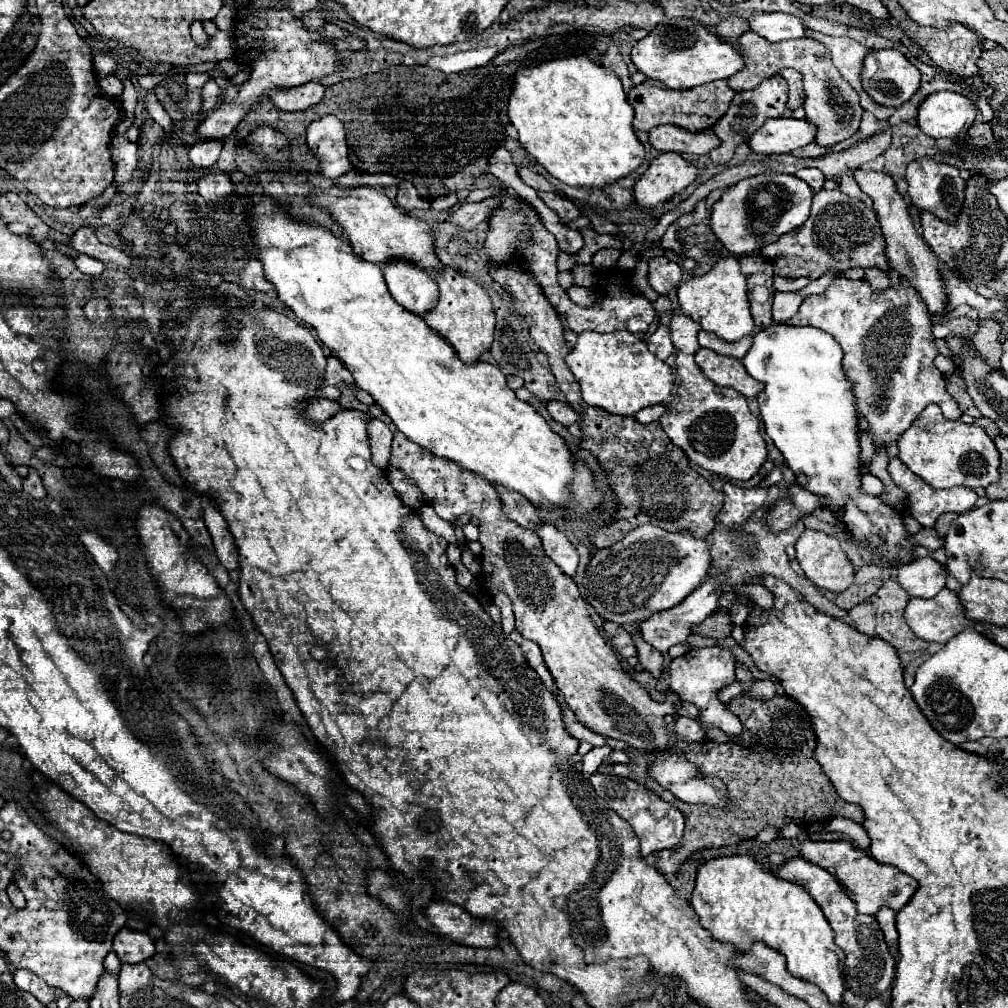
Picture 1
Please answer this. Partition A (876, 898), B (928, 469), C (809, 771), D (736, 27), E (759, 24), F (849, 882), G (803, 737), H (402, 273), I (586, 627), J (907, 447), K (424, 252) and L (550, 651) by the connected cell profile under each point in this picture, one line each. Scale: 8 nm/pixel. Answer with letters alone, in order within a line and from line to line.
A F
B J
C G
D
E
H
I L
K

